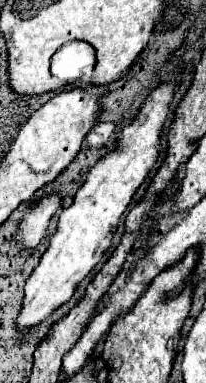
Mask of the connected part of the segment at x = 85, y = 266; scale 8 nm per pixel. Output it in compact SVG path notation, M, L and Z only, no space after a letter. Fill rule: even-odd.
M177 76L167 78L165 86L159 86L149 94L137 118L121 130L119 148L103 156L89 170L85 184L73 198L73 204L61 212L57 232L51 236L49 248L41 256L39 266L33 270L31 278L25 284L23 310L17 318L19 330L23 330L25 334L31 326L45 320L55 308L59 308L73 296L75 286L91 272L91 268L101 260L103 252L111 246L111 238L121 220L121 214L125 212L133 194L143 184L145 176L159 156L159 134L169 114L169 102L175 90L175 82Z

